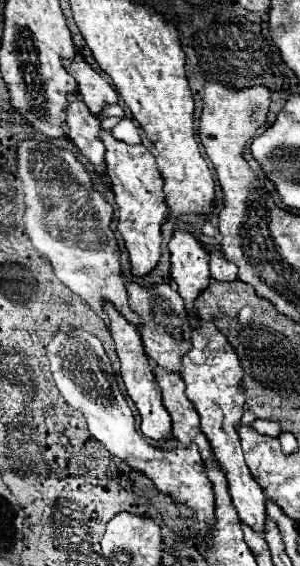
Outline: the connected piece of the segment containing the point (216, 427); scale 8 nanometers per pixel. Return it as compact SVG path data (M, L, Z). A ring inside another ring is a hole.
M200 321L198 327L192 329L192 349L184 353L182 359L182 371L180 371L184 383L186 383L186 397L194 403L198 415L200 415L200 427L202 433L208 437L216 461L226 471L230 497L234 507L238 509L238 515L244 523L248 523L254 531L264 531L264 493L260 491L260 485L256 479L252 479L252 473L248 471L248 465L242 455L240 437L236 425L240 425L242 413L244 413L244 393L242 393L242 363L228 343L228 339L218 331L214 321Z

